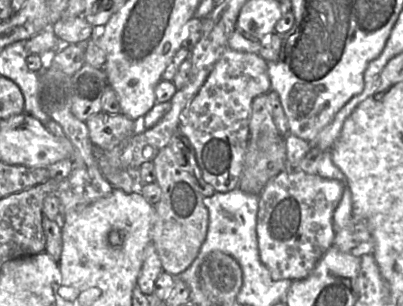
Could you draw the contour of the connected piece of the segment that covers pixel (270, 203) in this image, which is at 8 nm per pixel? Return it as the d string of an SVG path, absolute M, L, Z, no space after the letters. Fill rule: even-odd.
M286 168L261 192L256 226L259 256L274 280L297 281L311 274L333 244L333 214L345 186L336 179Z

